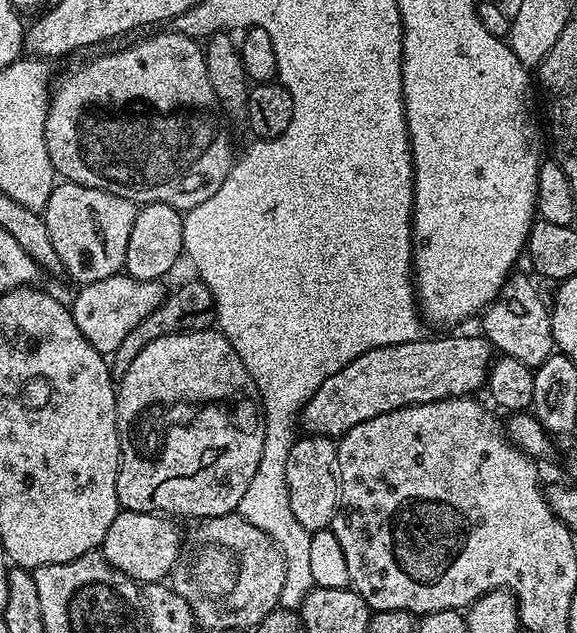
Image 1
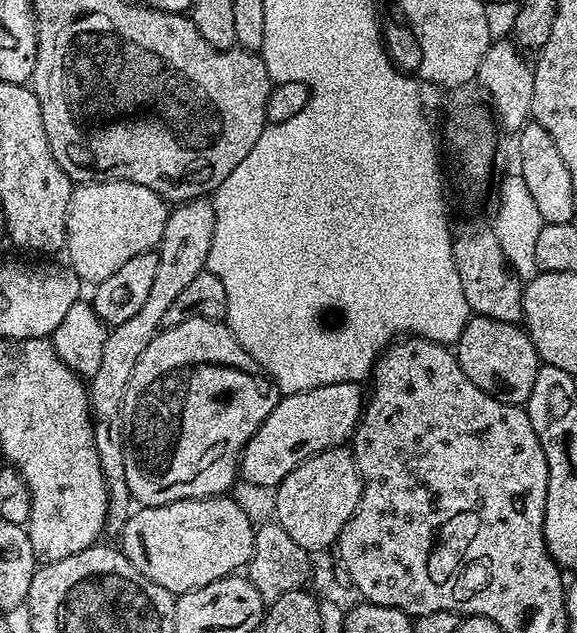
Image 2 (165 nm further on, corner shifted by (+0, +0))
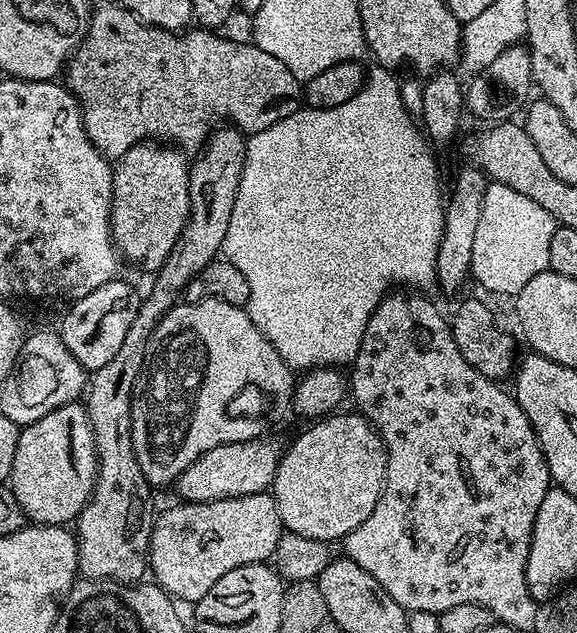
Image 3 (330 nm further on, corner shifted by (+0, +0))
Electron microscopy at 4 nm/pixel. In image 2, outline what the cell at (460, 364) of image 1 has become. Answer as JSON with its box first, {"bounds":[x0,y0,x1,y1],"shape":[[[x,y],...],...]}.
{"bounds":[238,382,366,489],"shape":[[[334,382],[317,384],[314,390],[289,392],[270,410],[266,422],[246,442],[240,454],[238,469],[242,480],[256,488],[275,489],[302,462],[311,456],[331,448],[343,448],[351,441],[360,425],[360,415],[364,412],[366,392],[360,384]]]}

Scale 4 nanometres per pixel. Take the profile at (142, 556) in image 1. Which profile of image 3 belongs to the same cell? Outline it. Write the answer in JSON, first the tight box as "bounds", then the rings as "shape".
{"bounds":[147,491,282,602],"shape":[[[267,491],[258,494],[246,494],[229,500],[214,502],[176,502],[173,508],[157,515],[152,522],[152,535],[149,538],[147,567],[154,574],[155,583],[159,584],[173,601],[189,600],[195,602],[222,578],[222,574],[230,574],[238,566],[247,564],[263,564],[271,561],[276,555],[276,547],[282,535],[282,525],[278,506]]]}

